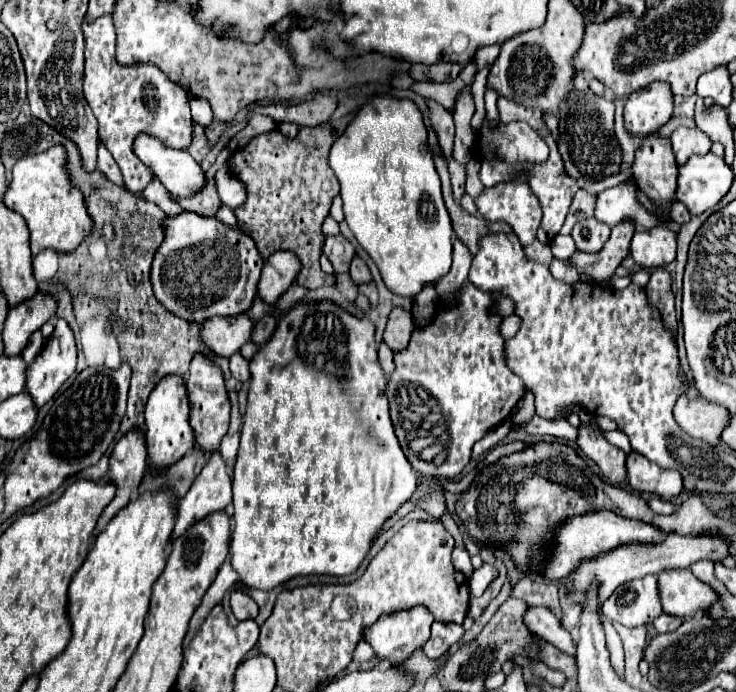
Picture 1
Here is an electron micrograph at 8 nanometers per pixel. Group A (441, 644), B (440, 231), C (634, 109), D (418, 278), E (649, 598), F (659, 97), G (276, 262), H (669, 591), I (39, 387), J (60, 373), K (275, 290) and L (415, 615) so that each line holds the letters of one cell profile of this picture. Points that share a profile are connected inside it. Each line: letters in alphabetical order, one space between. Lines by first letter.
A
B D
C F
E
G K
H
I J
L

